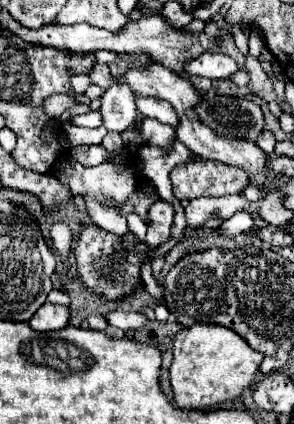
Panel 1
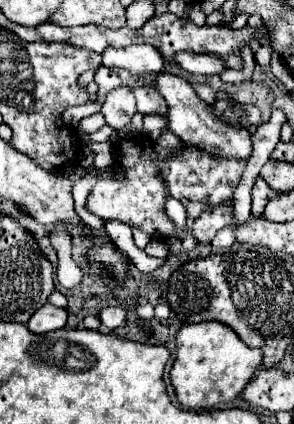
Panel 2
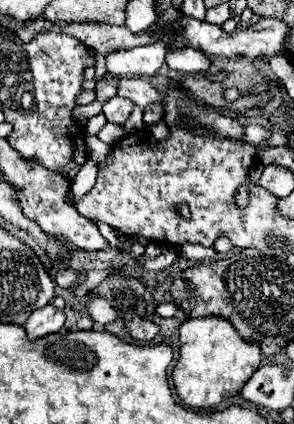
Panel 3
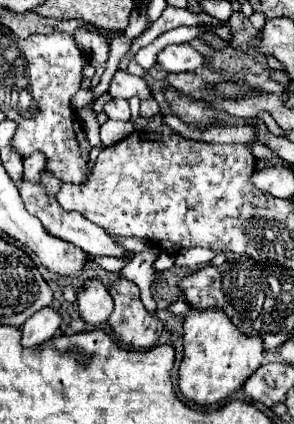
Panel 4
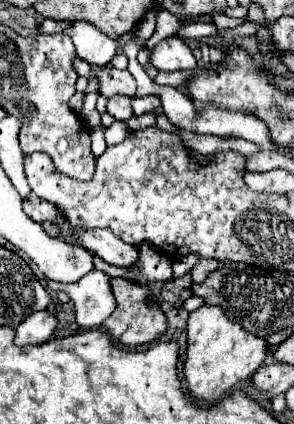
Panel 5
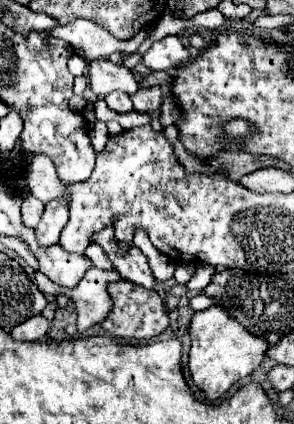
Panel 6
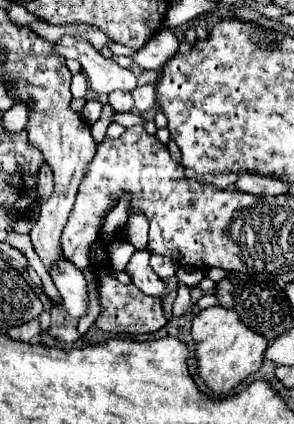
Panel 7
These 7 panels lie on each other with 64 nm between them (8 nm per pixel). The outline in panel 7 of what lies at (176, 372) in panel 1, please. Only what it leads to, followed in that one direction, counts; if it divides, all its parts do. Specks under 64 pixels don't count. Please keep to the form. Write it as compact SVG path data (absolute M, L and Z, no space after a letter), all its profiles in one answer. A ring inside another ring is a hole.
M222 306L206 308L194 316L192 340L194 340L198 376L216 396L228 394L234 386L238 386L250 374L258 372L264 360L264 350L268 346L268 340L264 340L264 336L246 328L236 316L236 312L226 310Z

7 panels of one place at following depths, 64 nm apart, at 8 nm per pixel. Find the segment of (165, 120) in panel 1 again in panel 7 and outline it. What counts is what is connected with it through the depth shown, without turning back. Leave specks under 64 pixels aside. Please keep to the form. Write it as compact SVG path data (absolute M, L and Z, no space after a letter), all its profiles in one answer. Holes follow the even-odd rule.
M62 36L54 50L64 58L74 58L82 64L84 74L96 94L110 94L114 90L132 92L136 88L136 76L132 70L120 68L114 60L104 58L82 38Z

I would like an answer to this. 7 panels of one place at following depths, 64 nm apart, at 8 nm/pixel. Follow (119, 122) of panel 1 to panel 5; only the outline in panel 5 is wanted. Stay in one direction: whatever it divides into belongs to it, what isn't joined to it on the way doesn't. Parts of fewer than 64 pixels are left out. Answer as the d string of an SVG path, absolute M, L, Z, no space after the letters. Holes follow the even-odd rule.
M124 96L110 98L108 100L108 106L106 106L106 112L112 118L116 118L116 120L130 120L134 116L132 106L130 106L130 98L124 98Z

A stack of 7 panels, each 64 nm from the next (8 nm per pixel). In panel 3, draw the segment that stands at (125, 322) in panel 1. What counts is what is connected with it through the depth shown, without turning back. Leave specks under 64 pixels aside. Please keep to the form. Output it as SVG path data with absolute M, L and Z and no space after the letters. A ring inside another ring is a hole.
M96 296L88 302L88 314L92 316L94 322L98 322L102 326L110 324L110 322L116 322L120 318L120 310L100 296Z

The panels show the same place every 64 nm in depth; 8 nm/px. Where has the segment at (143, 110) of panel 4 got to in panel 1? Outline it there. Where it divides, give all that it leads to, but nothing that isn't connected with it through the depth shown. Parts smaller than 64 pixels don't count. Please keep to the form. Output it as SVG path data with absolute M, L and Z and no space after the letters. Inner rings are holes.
M146 118L146 122L142 122L140 132L146 144L168 152L172 149L176 138L175 131L170 125L160 124L158 120L152 120L152 118Z

